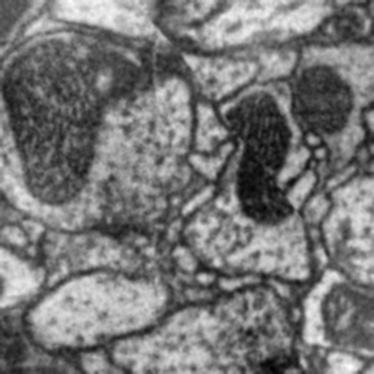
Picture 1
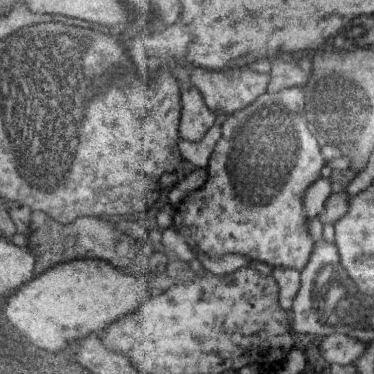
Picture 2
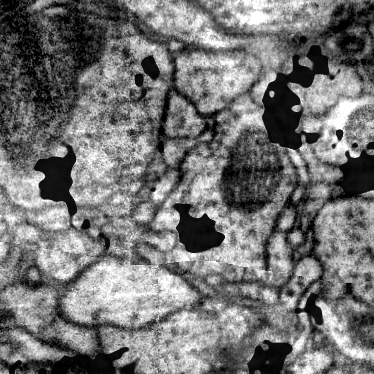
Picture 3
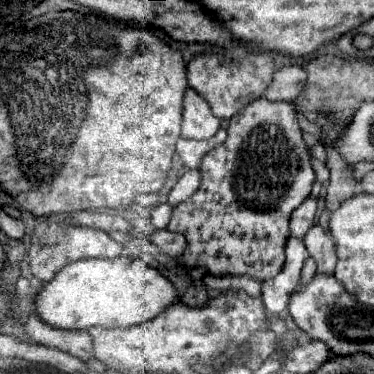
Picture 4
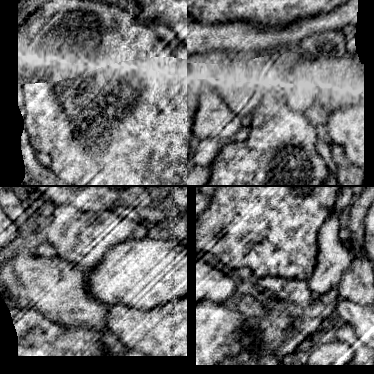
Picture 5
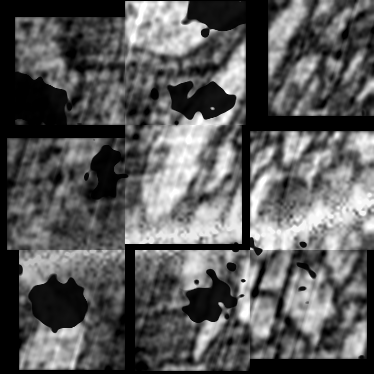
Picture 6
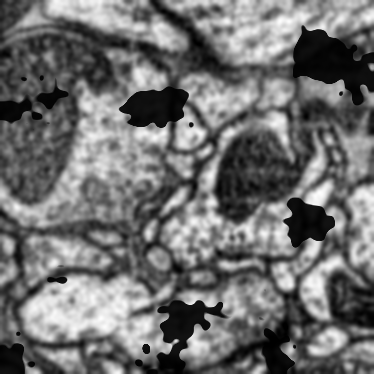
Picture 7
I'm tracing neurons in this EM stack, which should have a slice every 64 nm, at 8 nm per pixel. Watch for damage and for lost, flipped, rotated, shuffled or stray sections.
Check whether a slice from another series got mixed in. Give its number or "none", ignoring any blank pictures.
6

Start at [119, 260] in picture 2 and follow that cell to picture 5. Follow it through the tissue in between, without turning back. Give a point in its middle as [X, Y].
[82, 238]

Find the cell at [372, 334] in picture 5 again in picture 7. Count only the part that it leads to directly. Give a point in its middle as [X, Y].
[332, 292]

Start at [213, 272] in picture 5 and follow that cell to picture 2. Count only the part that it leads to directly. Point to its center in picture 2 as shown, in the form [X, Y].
[76, 300]

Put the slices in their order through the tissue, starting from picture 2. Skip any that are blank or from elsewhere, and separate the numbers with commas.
2, 1, 7, 4, 3, 5

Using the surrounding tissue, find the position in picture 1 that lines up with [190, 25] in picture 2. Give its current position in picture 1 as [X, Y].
[178, 12]

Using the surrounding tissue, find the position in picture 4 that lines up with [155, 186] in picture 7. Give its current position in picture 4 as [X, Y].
[166, 173]

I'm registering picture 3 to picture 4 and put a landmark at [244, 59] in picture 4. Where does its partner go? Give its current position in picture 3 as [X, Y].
[230, 58]

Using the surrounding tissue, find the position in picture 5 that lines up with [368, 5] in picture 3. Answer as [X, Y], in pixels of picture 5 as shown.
[341, 2]

